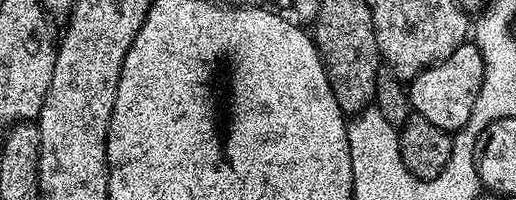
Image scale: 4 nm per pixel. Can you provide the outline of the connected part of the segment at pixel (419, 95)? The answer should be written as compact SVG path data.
M465 44L454 48L453 54L446 56L446 60L442 60L442 64L434 64L430 68L426 68L417 78L407 83L408 104L415 113L421 114L426 120L430 120L430 124L434 124L434 128L442 128L449 132L461 130L470 120L470 112L474 112L478 92L482 92L483 71L482 52L478 52L475 44Z

